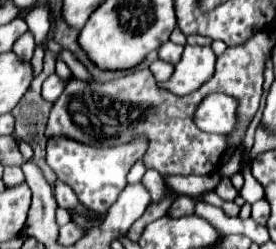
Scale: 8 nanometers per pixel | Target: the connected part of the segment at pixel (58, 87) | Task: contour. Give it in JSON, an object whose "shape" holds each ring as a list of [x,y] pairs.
{"shape":[[[51,75],[42,85],[41,95],[43,99],[54,103],[63,92],[63,89],[65,89],[67,83],[69,83],[69,81],[63,81],[63,79],[59,79],[57,75]]]}

